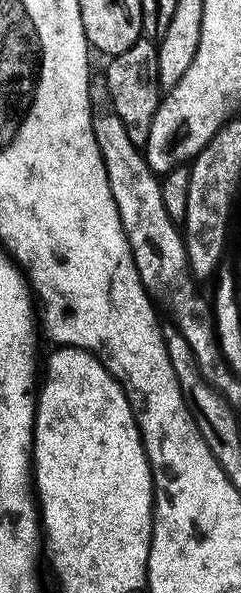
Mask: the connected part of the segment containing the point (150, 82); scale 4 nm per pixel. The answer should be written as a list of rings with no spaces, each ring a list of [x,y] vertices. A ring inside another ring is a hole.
[[[140,36],[133,44],[133,48],[125,48],[125,52],[114,55],[111,62],[105,66],[109,92],[113,96],[113,108],[117,108],[117,116],[121,116],[121,124],[125,124],[125,132],[129,134],[129,140],[137,147],[146,147],[149,140],[149,132],[153,124],[153,116],[159,107],[159,85],[157,74],[157,56],[159,55],[158,45],[152,39]]]

